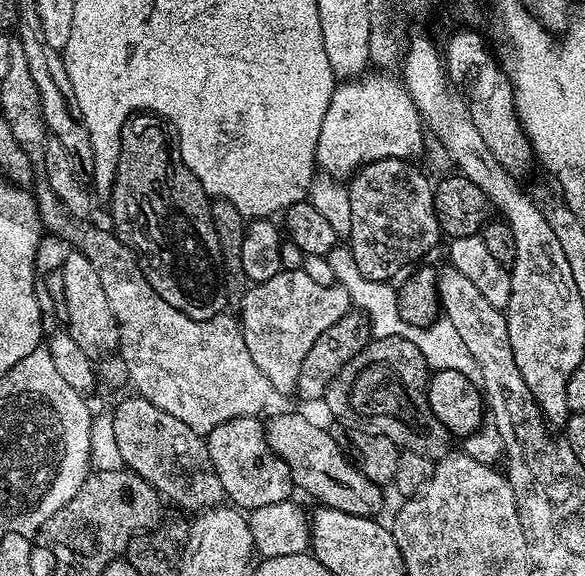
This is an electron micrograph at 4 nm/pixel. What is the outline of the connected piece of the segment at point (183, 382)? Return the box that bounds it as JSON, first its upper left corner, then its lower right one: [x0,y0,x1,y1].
[34,184,274,436]

